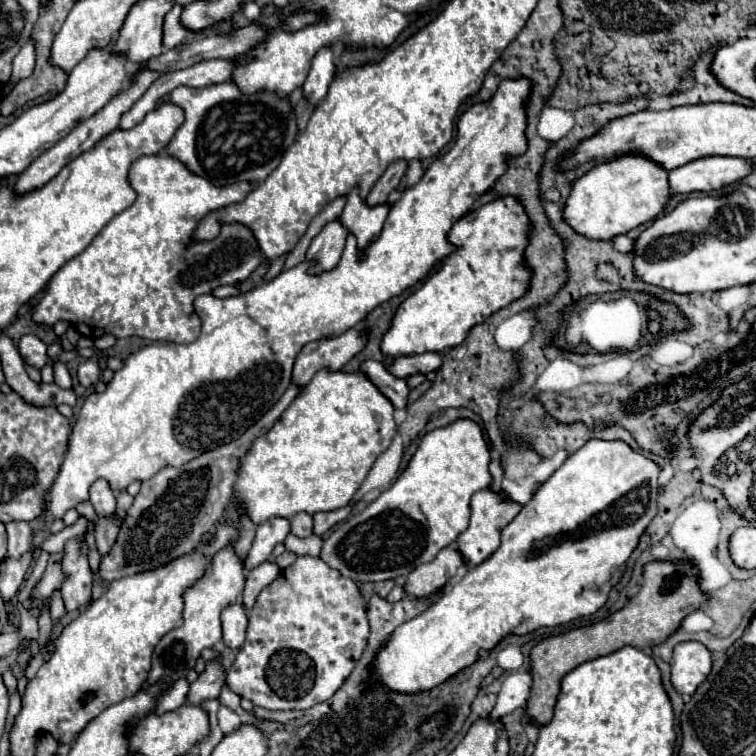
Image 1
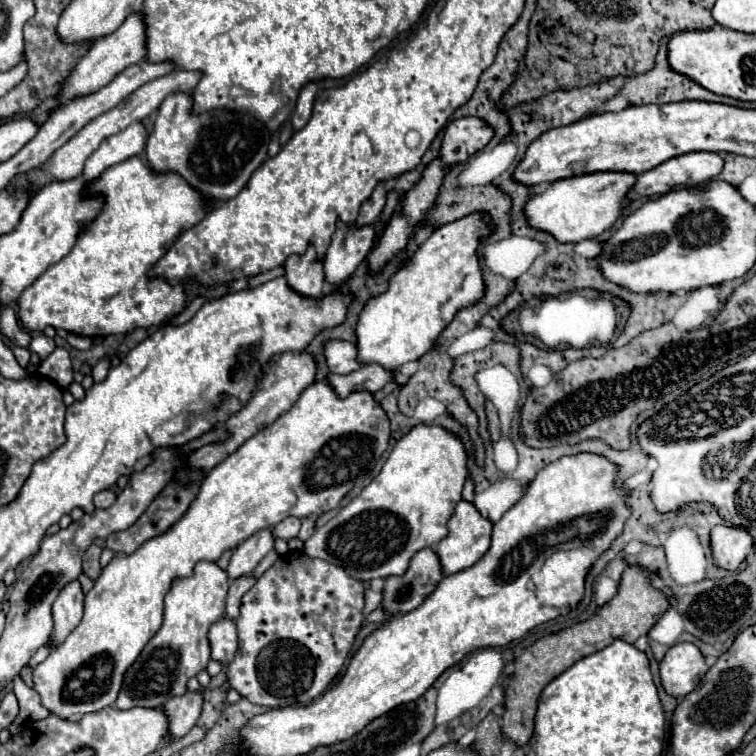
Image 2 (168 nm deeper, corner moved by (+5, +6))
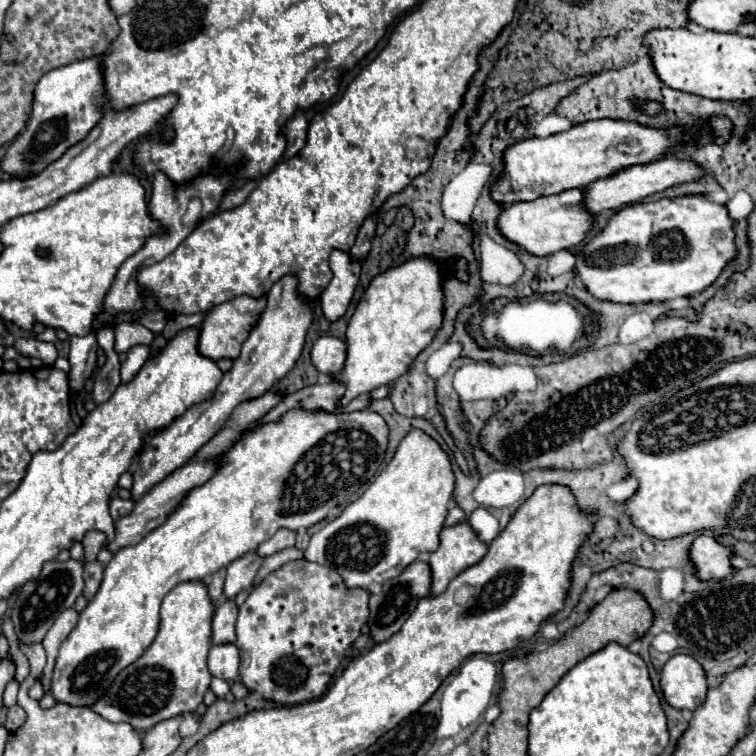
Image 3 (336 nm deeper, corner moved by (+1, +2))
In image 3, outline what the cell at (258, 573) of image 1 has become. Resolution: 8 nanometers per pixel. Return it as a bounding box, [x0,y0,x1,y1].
[213,600,237,644]

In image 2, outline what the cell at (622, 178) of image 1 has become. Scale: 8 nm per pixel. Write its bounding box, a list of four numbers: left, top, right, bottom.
[523,172,635,244]

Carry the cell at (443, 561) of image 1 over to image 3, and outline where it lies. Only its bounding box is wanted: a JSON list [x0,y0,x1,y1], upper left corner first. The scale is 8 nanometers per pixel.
[369,560,431,642]

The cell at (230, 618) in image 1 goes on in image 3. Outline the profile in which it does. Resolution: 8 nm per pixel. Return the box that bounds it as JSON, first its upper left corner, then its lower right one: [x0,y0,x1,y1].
[209,644,239,680]

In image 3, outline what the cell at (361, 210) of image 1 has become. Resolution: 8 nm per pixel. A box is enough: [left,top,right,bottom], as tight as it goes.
[321,252,361,320]

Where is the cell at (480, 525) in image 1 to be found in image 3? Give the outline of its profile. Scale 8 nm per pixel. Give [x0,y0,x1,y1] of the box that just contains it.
[429,522,487,594]

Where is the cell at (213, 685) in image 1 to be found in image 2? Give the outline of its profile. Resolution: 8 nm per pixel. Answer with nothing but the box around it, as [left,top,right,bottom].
[163,692,203,742]

